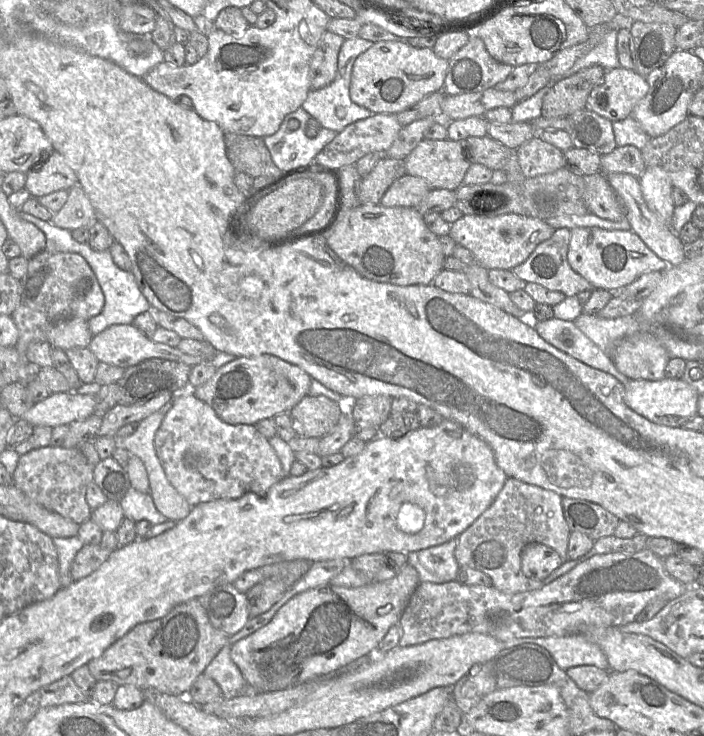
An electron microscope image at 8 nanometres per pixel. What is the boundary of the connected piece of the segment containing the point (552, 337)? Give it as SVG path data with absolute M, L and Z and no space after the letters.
M557 318L534 322L533 328L550 345L580 362L615 377L626 385L629 378L620 373L611 358L602 352L572 321Z

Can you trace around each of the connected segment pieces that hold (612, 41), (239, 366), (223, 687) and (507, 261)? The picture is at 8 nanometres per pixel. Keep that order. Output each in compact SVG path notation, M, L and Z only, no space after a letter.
M609 30L598 45L587 54L578 58L573 66L563 74L561 78L569 77L582 69L596 65L601 66L605 70L621 67L616 48L617 33L618 30Z
M277 356L236 357L218 368L206 383L191 388L199 400L210 405L224 422L255 425L258 421L289 413L308 394L311 376L303 369Z
M224 646L203 672L203 675L217 683L224 699L232 699L247 693L247 683L231 659L231 646Z
M502 214L497 216L462 215L450 226L448 236L457 245L468 249L475 264L489 269L512 270L523 263L533 252L536 246L549 239L554 229L544 220L521 216L517 214Z

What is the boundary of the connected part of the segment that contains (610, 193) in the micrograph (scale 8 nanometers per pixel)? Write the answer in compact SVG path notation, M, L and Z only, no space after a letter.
M601 172L584 175L583 200L589 213L602 219L620 221L624 218L618 197Z

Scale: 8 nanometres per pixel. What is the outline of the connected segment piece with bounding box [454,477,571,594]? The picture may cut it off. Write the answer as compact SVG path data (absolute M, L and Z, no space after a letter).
M508 477L493 503L457 537L454 555L459 566L488 575L499 591L507 594L528 592L542 588L544 581L528 578L522 572L521 553L524 547L530 543L542 543L553 548L564 562L568 559L570 532L564 518L561 495Z

